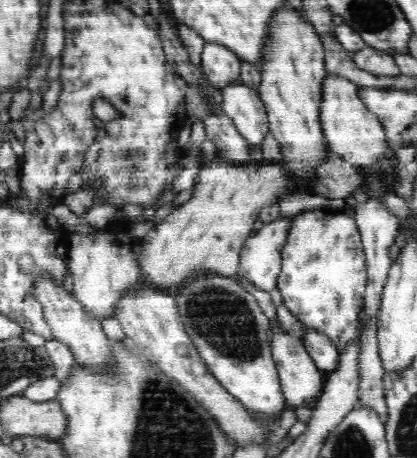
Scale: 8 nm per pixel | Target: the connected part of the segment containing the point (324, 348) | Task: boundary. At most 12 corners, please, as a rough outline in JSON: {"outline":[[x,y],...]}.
{"outline":[[304,326],[302,342],[324,373],[337,368],[341,351],[328,336]]}

